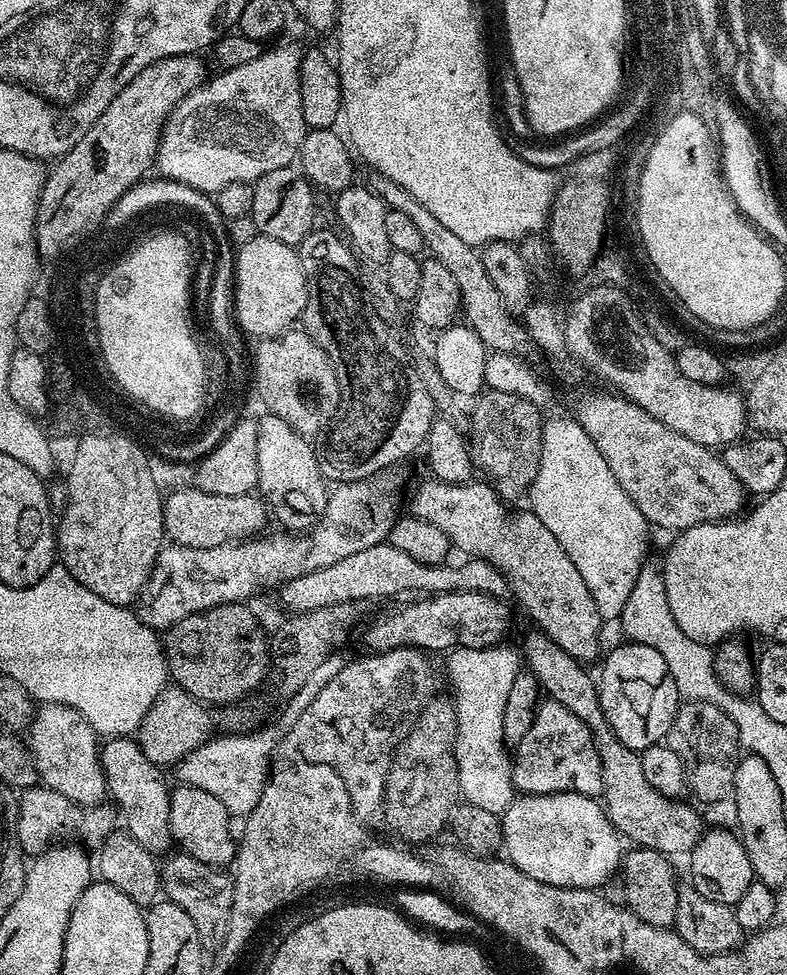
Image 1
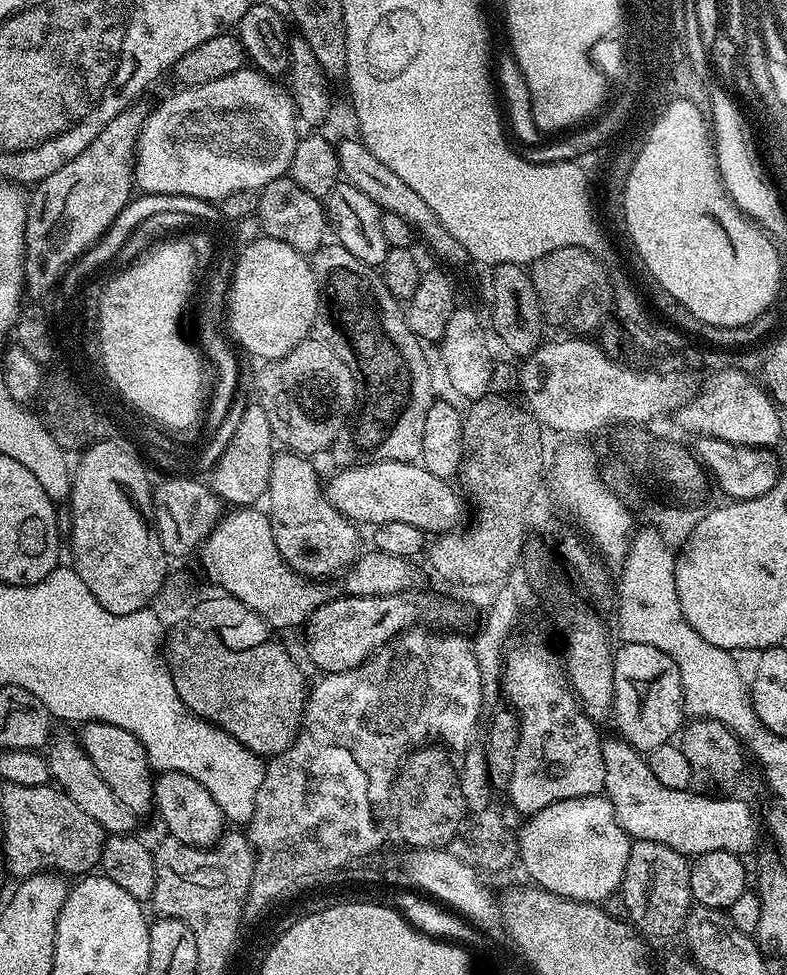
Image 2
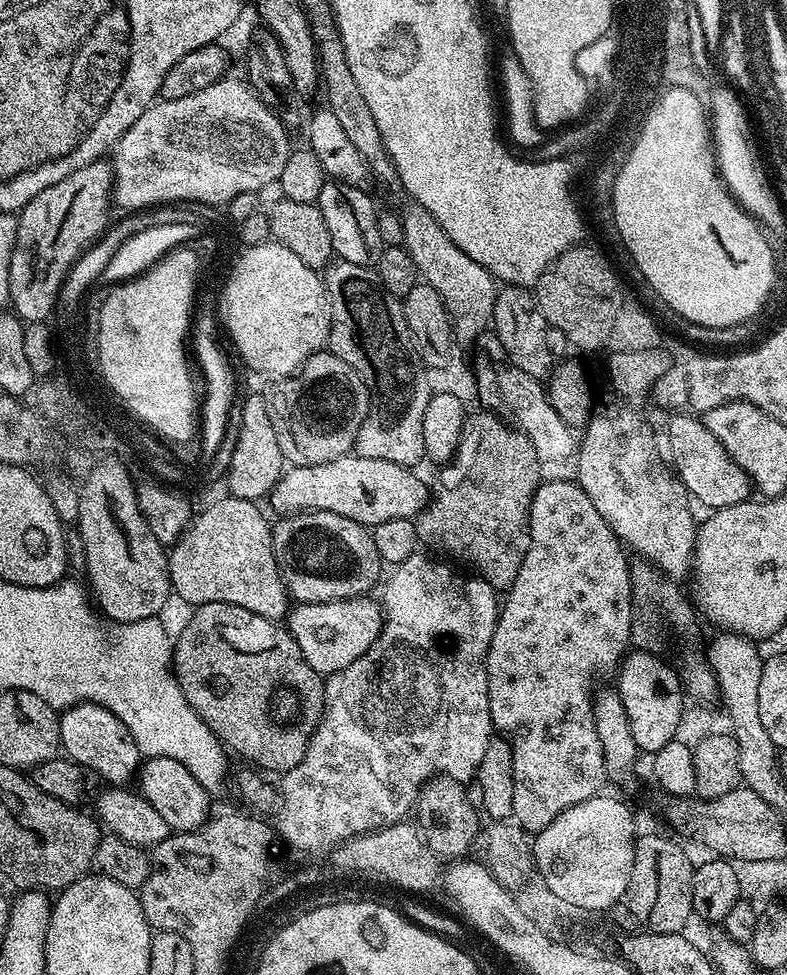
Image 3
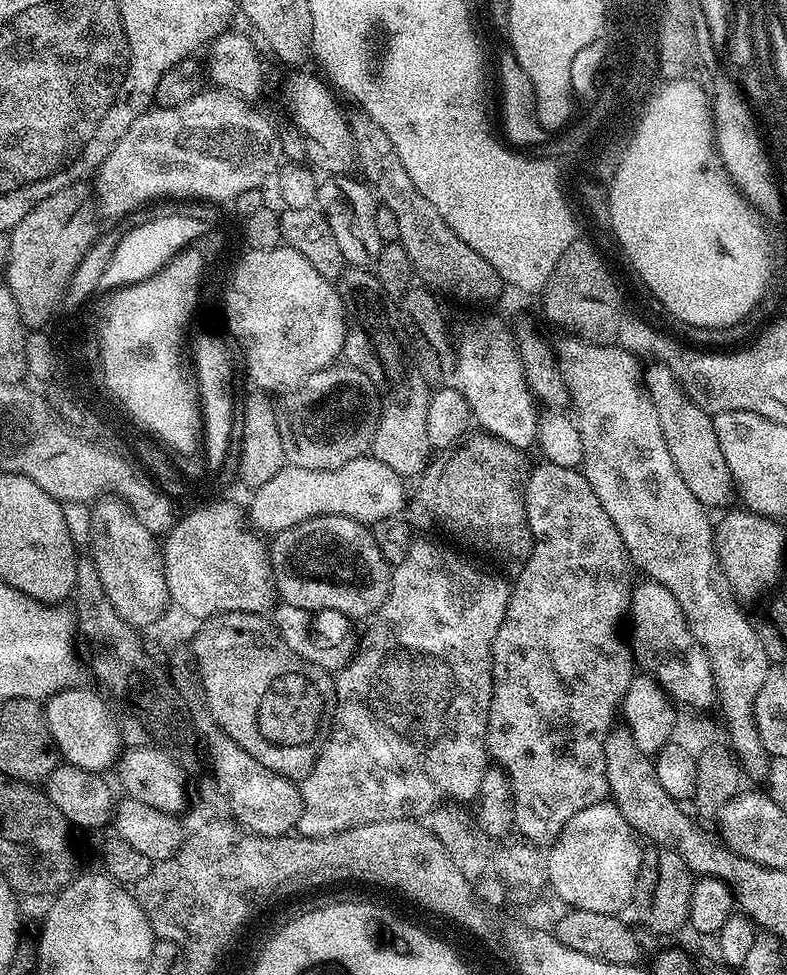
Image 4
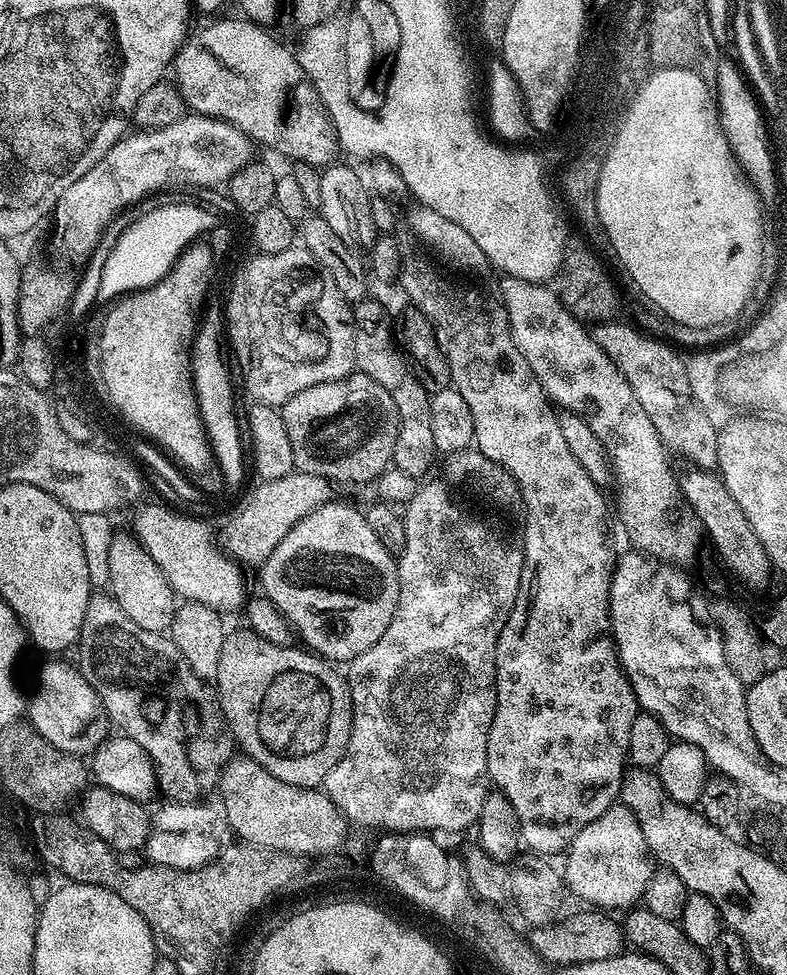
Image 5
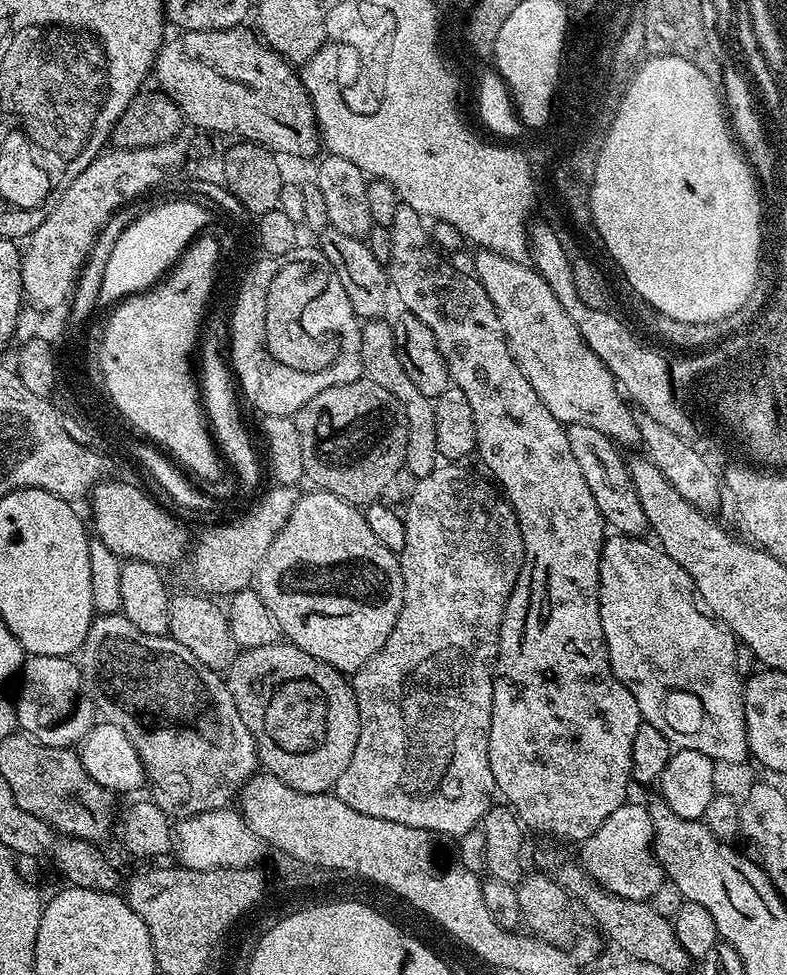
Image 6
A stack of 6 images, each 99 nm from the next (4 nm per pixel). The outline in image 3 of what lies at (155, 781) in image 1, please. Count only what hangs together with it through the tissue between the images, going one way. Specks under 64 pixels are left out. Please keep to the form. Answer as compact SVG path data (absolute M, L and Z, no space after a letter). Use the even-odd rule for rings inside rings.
M75 704L72 708L63 709L60 716L60 740L62 748L69 757L80 756L81 765L91 764L102 779L109 785L124 786L128 779L140 771L142 757L136 745L135 735L124 724L112 715L109 708L100 704Z

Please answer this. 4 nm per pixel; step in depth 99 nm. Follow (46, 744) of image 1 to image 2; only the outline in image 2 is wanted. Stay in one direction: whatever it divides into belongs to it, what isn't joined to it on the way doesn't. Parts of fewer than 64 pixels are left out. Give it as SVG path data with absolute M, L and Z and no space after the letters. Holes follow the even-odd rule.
M64 736L61 740L53 739L46 748L46 759L48 761L48 774L54 781L61 793L69 796L75 804L82 806L82 810L86 814L90 814L90 818L94 818L99 822L100 827L108 834L128 834L133 831L132 828L138 820L137 813L124 805L121 800L114 794L114 790L110 790L110 786L106 786L106 782L102 778L102 774L98 774L98 770L94 766L94 762L90 762L90 758L84 752L84 746L79 739Z

